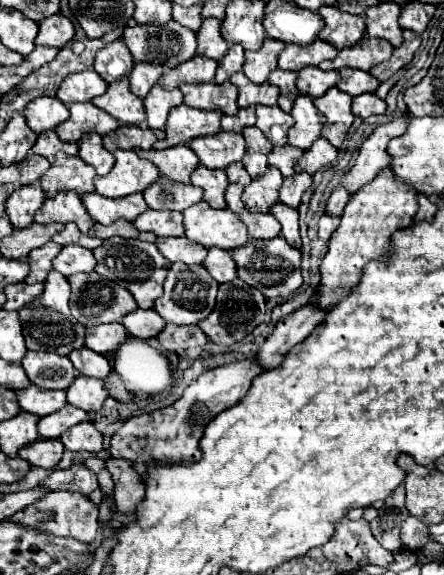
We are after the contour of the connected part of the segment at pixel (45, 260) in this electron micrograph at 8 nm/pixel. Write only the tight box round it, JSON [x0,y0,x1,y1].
[25,241,61,283]

